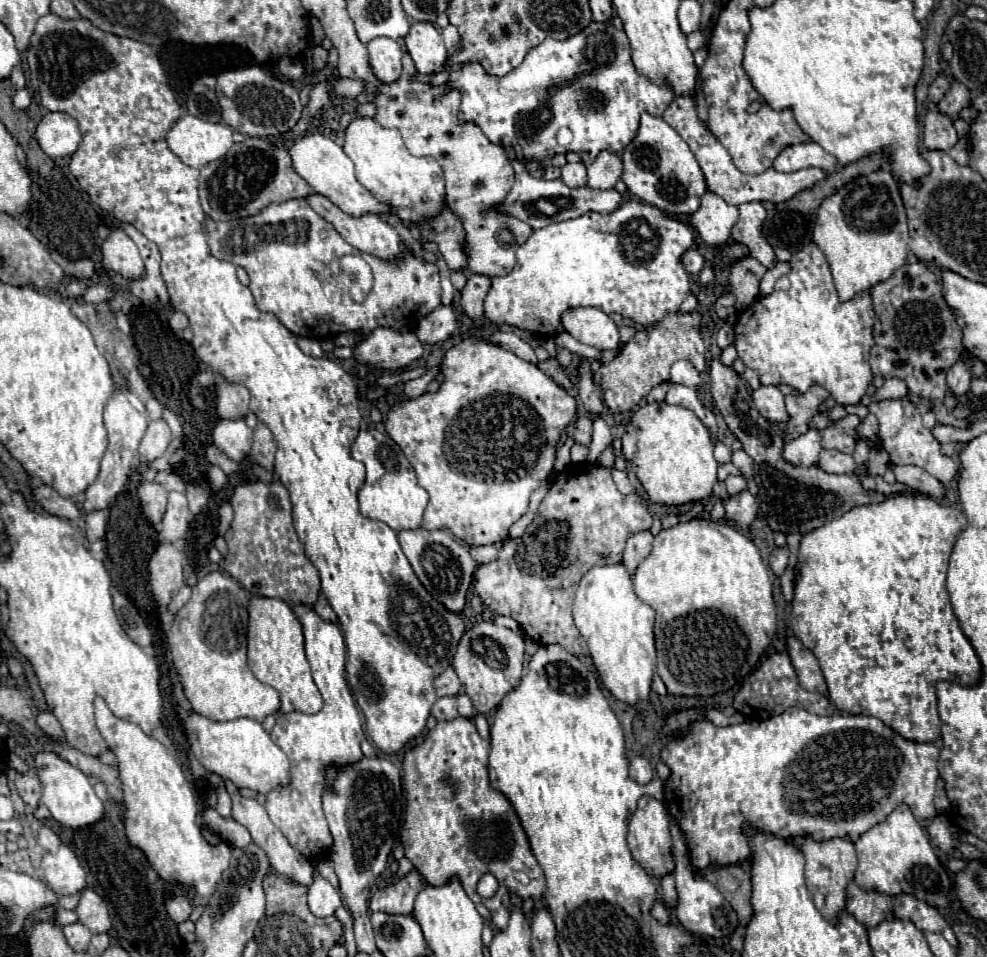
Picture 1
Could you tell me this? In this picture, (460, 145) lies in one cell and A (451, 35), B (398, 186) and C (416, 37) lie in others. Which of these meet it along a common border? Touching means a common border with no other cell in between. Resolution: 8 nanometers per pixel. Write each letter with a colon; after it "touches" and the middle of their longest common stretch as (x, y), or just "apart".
A: apart
B: touches (416, 155)
C: touches (412, 59)

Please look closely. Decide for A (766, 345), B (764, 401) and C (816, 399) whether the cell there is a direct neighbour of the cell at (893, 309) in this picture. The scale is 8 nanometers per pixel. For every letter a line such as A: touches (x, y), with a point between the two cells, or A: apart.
A: touches (871, 334)
B: apart
C: apart

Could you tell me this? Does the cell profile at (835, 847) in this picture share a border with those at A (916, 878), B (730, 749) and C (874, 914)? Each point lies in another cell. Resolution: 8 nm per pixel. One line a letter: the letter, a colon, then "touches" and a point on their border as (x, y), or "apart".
A: touches (857, 859)
B: touches (826, 840)
C: touches (846, 894)

